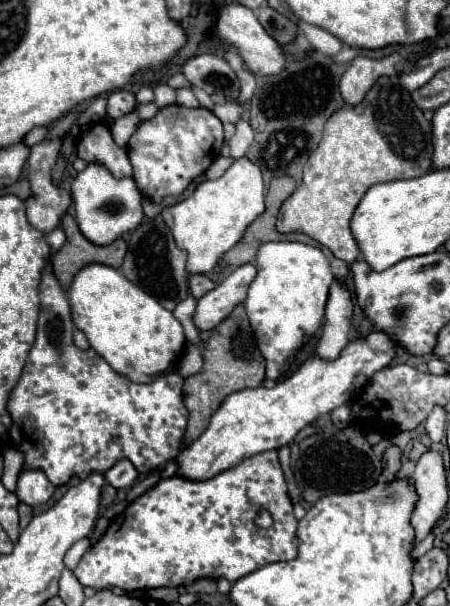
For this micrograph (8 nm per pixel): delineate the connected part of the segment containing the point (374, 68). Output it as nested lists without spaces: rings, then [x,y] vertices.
[[[398,54],[380,58],[380,60],[372,60],[372,58],[364,58],[364,56],[354,58],[340,80],[340,94],[342,94],[344,102],[348,106],[356,106],[358,102],[362,102],[366,92],[374,86],[374,82],[380,76],[396,74],[394,64],[398,60],[400,60]]]

